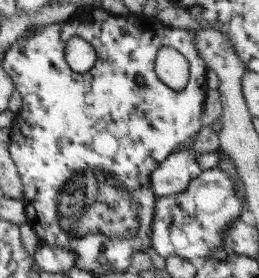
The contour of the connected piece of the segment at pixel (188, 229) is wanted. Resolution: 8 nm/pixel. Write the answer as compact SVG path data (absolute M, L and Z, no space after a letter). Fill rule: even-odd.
M218 167L203 170L200 176L190 181L184 192L161 196L156 200L152 248L165 259L174 255L188 261L196 258L208 261L216 250L226 247L222 236L234 220L243 218L240 212L242 199L238 197L234 179Z

